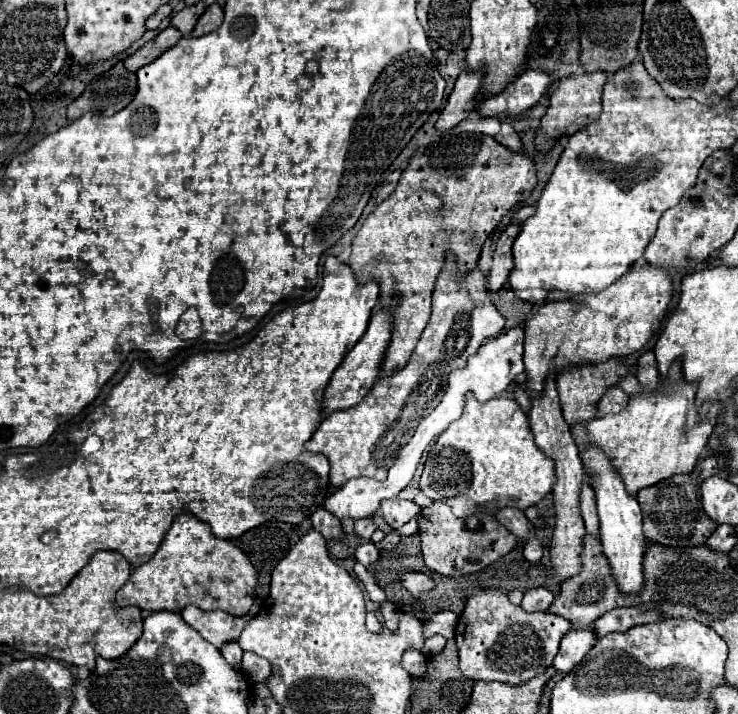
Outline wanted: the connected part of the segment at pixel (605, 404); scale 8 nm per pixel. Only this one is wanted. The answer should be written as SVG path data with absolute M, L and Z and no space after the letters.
M610 387L606 391L606 395L600 399L600 405L598 405L598 415L608 415L608 413L618 413L626 407L628 403L628 395L620 389L620 387Z

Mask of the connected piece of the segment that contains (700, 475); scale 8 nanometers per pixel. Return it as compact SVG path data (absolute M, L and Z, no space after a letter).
M706 455L696 463L696 469L686 475L676 475L658 485L646 487L638 493L638 503L644 515L646 539L664 547L696 547L704 545L706 539L718 529L718 525L704 513L700 501L700 485L706 477L720 473L714 455Z

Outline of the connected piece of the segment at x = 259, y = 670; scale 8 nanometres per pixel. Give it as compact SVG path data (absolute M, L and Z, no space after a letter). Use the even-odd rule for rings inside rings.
M244 653L242 659L242 669L246 671L246 675L250 677L252 683L264 683L270 677L270 663L262 657L258 657L256 653Z

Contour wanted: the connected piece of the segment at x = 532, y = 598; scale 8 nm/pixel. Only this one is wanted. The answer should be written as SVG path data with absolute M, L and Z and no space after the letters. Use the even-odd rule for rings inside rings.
M538 587L538 589L530 589L524 593L524 599L522 599L522 609L526 613L536 613L536 611L548 611L548 607L552 605L554 601L554 595L544 589L544 587Z

